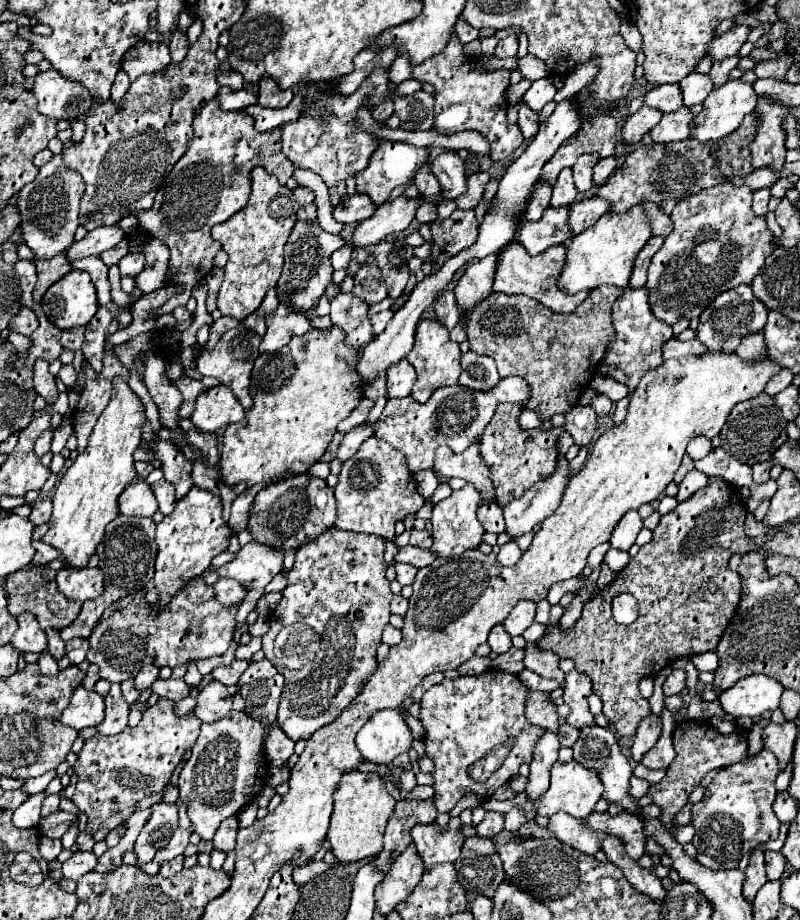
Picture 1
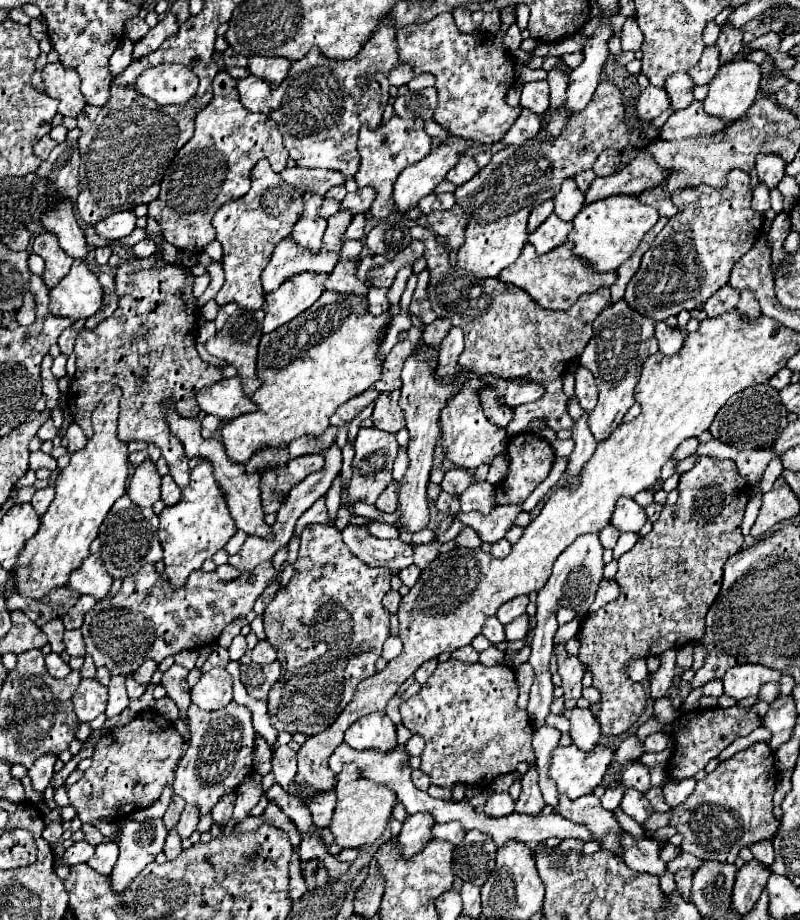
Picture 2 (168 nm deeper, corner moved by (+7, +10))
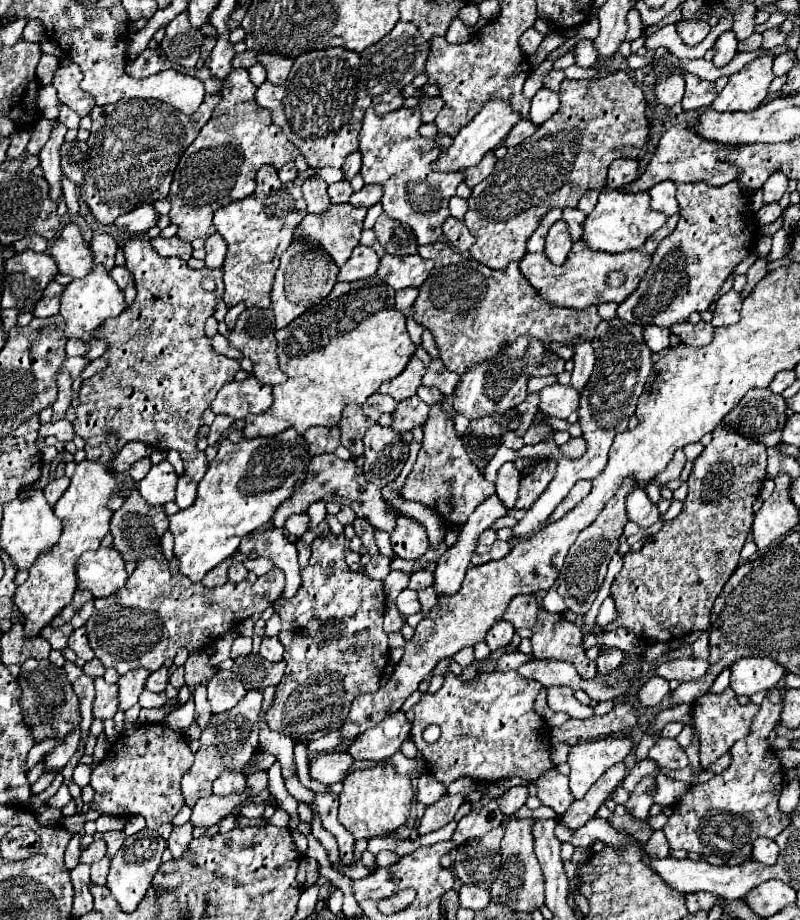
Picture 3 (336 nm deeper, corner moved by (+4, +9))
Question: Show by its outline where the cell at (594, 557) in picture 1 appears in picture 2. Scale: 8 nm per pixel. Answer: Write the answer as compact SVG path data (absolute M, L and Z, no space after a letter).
M609 524L607 528L603 528L601 534L599 534L599 540L601 540L601 544L603 544L605 548L615 548L617 538L619 538L619 532L617 532L617 528L613 528L611 524Z

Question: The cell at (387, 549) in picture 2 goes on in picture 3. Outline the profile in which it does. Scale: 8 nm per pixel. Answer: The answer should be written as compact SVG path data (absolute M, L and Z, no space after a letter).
M376 555L368 561L368 565L364 565L364 573L370 577L370 579L378 579L378 581L384 581L386 575L390 573L390 563L392 559L386 559L382 555Z

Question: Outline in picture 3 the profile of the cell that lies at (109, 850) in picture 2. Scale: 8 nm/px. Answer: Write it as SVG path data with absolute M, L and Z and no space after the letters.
M108 857L92 863L92 883L94 883L94 885L106 885L108 867L110 867L110 859L108 859Z

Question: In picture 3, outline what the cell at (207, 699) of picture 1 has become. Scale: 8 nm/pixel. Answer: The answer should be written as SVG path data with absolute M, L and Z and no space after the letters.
M218 671L208 685L208 701L214 713L230 711L246 695L244 685L234 677L232 671Z

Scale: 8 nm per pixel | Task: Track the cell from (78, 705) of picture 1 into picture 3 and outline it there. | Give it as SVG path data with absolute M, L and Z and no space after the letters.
M96 677L96 701L94 701L94 717L96 719L112 719L118 711L118 685L108 685L102 677Z

